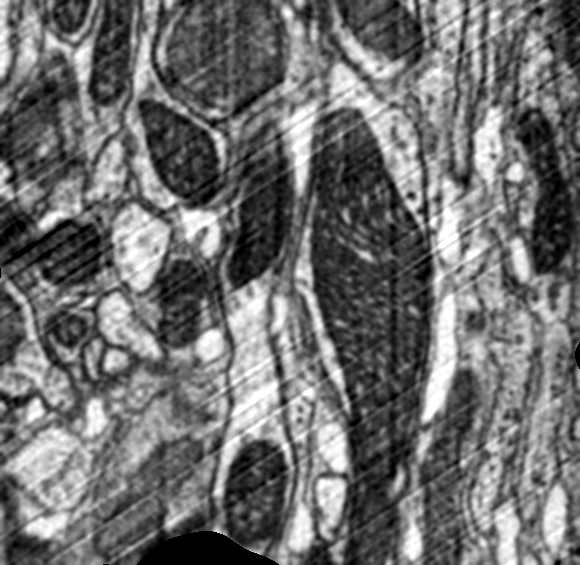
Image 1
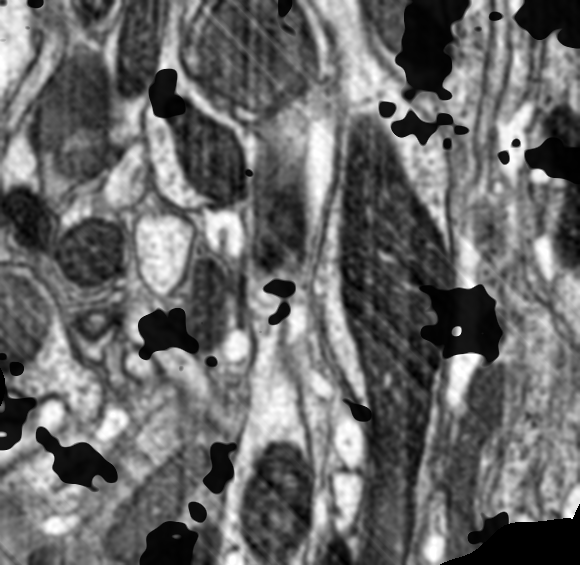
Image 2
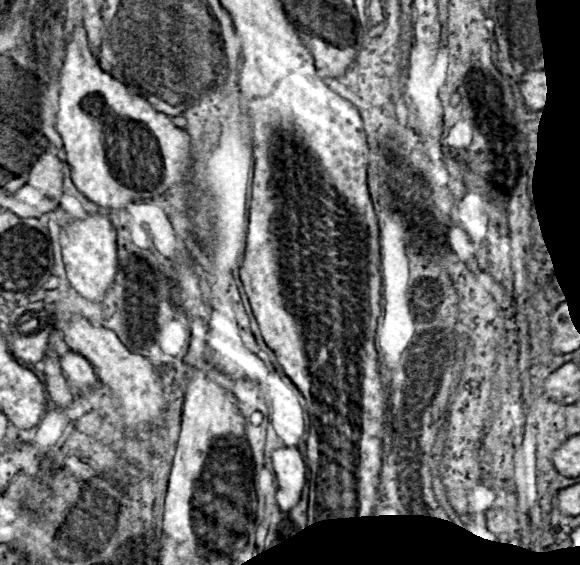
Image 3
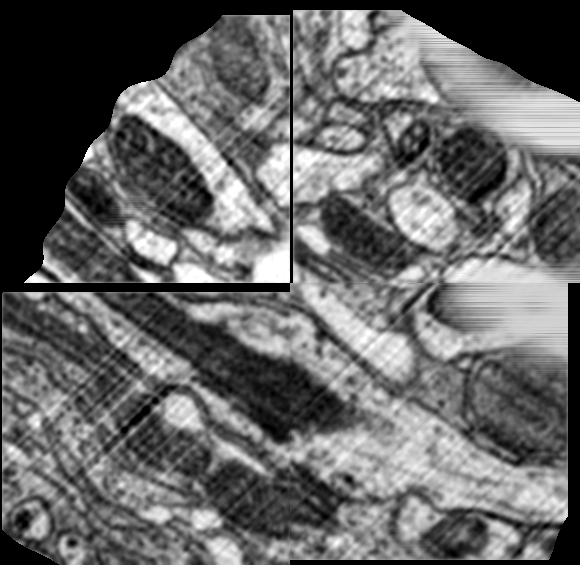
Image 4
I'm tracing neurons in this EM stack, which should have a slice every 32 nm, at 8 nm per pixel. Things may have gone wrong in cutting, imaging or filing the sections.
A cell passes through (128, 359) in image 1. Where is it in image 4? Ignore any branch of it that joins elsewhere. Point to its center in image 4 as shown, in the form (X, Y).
(345, 138)

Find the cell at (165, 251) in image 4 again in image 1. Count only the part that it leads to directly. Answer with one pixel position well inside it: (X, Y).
(332, 498)

